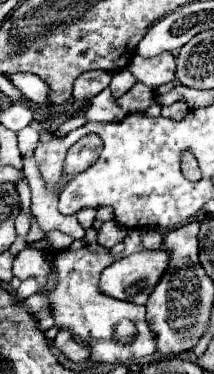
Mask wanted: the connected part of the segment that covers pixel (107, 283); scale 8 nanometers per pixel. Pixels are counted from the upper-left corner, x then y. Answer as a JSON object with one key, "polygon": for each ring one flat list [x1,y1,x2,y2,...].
{"polygon":[[142,250,104,268,98,288,110,298,146,304,152,288,156,286,156,280,160,280,166,266,166,250]]}

